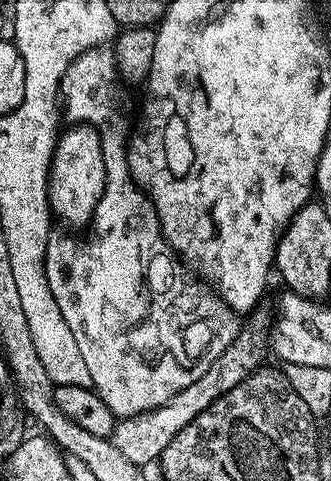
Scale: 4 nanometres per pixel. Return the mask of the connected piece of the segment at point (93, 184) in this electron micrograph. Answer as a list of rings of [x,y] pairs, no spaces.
[[[73,124],[65,128],[52,150],[52,163],[48,175],[48,204],[57,218],[68,225],[87,226],[104,194],[106,167],[102,159],[102,143],[92,125]]]

